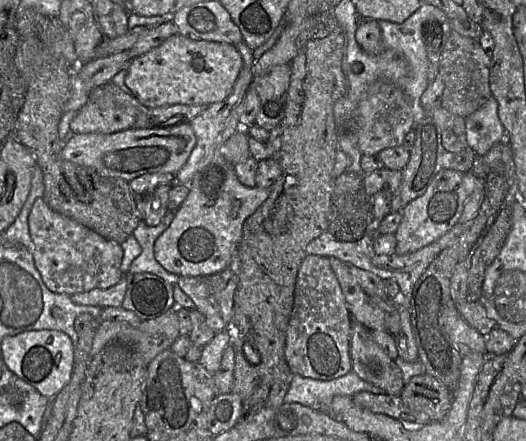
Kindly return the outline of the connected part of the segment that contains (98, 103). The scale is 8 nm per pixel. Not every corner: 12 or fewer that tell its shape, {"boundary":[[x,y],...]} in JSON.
{"boundary":[[112,81],[94,89],[70,123],[75,134],[135,128],[136,110],[118,104]]}

